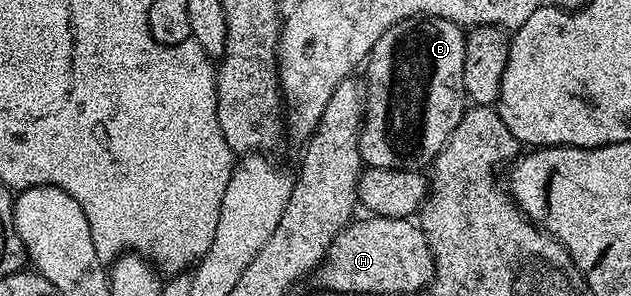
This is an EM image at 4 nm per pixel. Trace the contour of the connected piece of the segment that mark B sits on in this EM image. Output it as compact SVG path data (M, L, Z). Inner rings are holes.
M409 17L399 25L392 26L375 43L370 51L370 56L365 62L366 77L364 76L364 88L366 91L366 112L362 123L362 134L358 136L358 146L363 162L372 169L413 169L419 168L418 161L422 165L429 166L437 157L439 151L446 145L446 141L452 135L452 131L460 123L460 119L468 108L468 94L464 87L464 55L466 54L466 33L463 26L457 25L443 17Z

